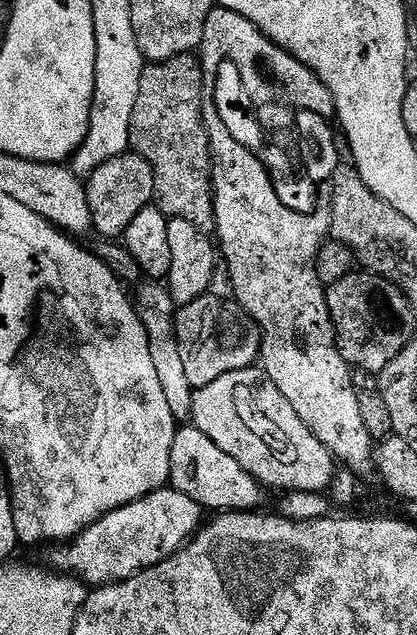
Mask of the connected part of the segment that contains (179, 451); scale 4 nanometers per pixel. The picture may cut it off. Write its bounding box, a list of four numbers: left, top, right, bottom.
[170,426,263,512]

